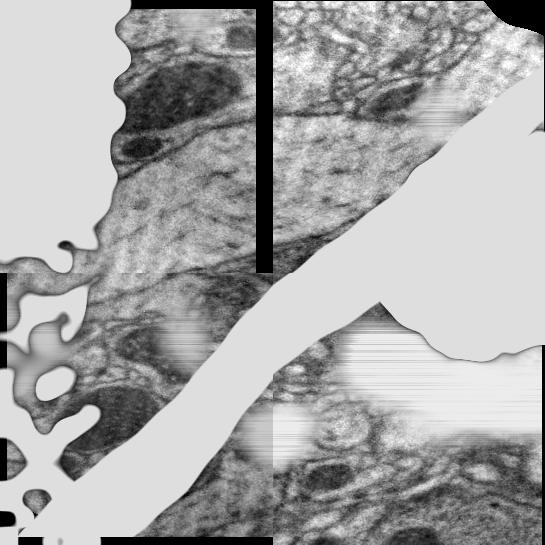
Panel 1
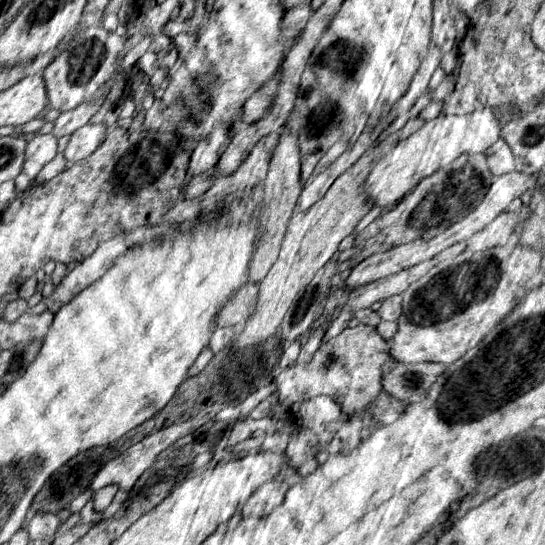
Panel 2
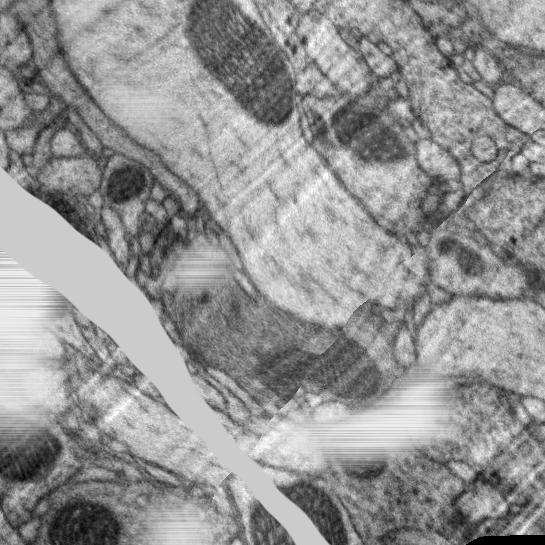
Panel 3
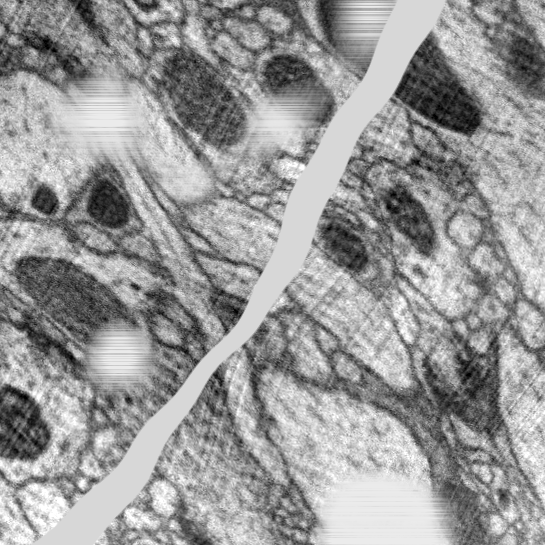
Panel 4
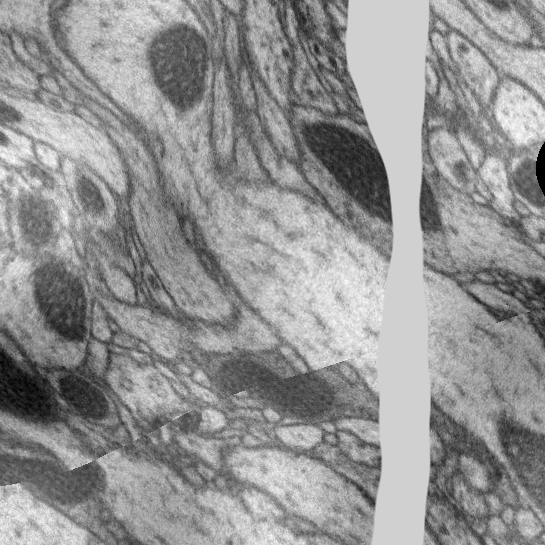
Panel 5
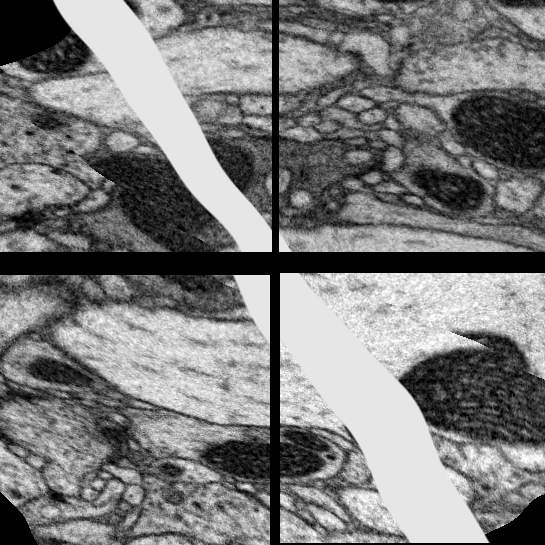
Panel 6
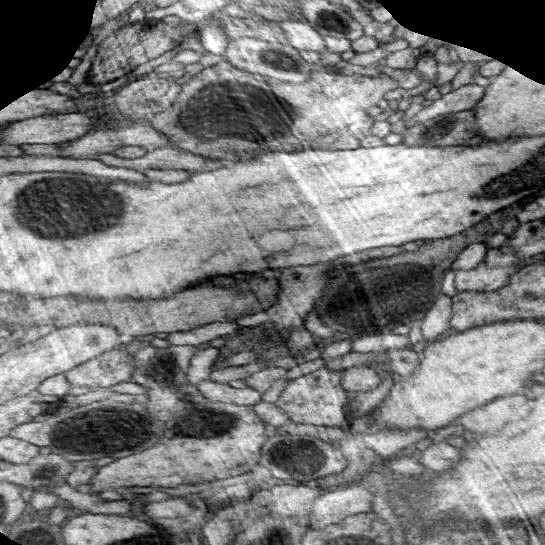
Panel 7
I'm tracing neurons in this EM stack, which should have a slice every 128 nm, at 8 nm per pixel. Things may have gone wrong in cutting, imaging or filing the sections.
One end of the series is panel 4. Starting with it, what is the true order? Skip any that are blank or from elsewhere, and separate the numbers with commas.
4, 2, 5, 7, 1, 6, 3

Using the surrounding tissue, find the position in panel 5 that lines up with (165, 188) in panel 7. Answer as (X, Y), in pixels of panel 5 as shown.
(236, 150)

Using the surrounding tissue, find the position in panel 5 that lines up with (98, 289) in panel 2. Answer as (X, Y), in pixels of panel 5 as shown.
(459, 294)

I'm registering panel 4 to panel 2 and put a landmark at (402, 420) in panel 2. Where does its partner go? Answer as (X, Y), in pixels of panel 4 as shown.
(475, 162)

